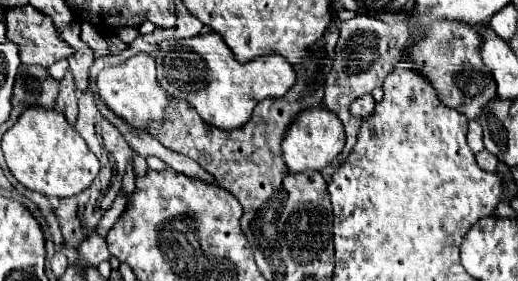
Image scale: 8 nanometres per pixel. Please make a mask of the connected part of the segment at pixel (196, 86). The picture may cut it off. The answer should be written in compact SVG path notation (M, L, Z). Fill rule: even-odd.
M209 31L189 39L163 41L157 51L157 83L169 97L189 101L205 123L219 129L235 129L247 123L253 107L265 97L283 97L295 83L295 71L277 53L239 63L225 41Z

